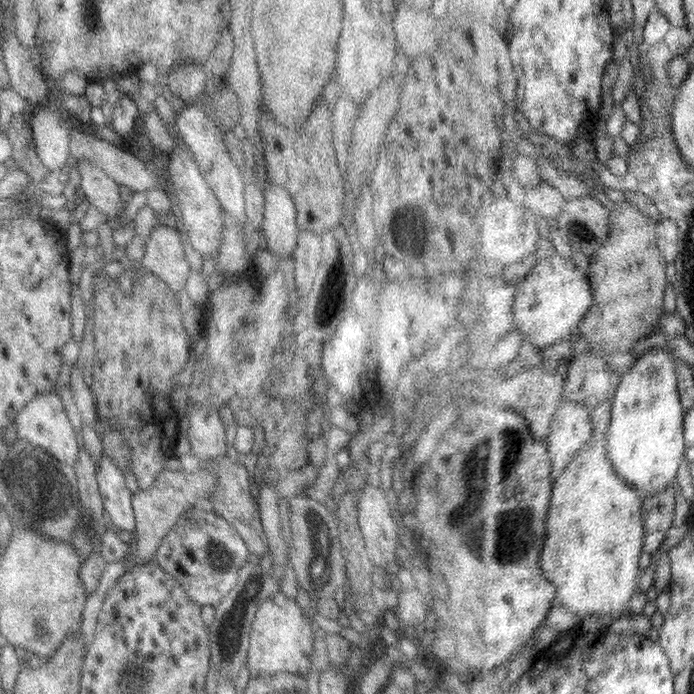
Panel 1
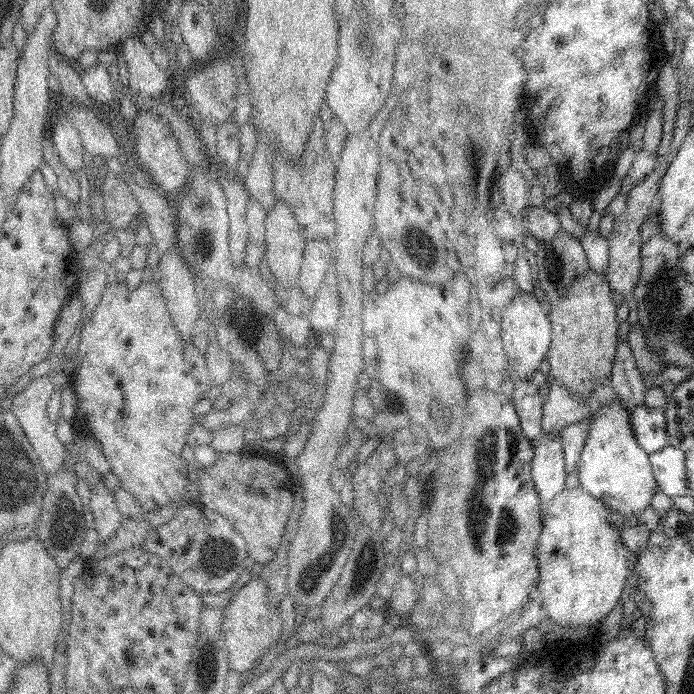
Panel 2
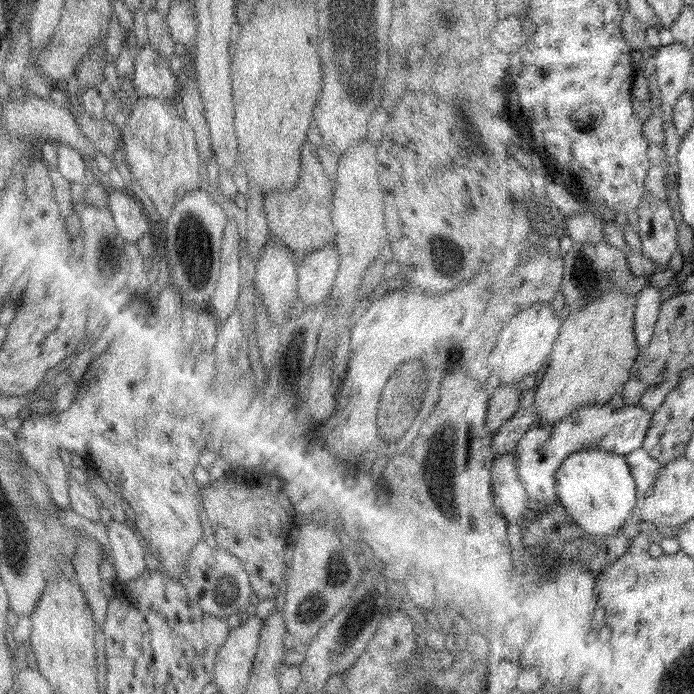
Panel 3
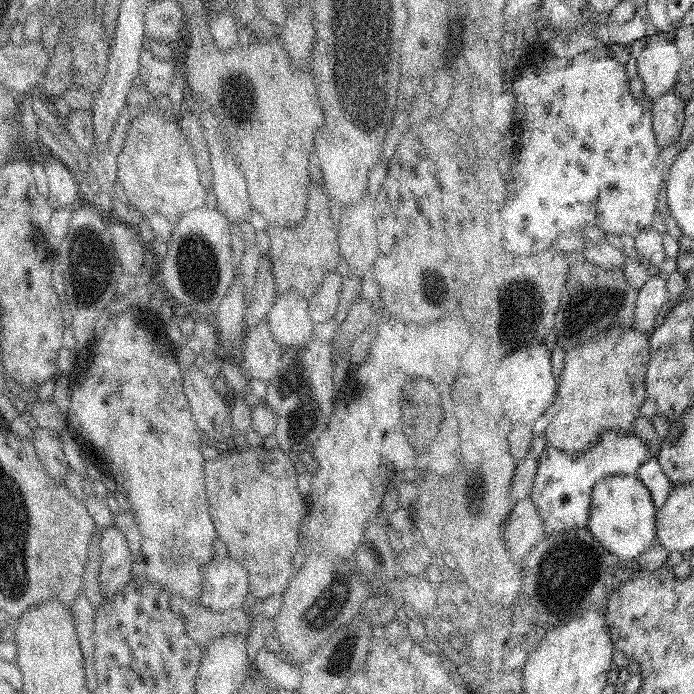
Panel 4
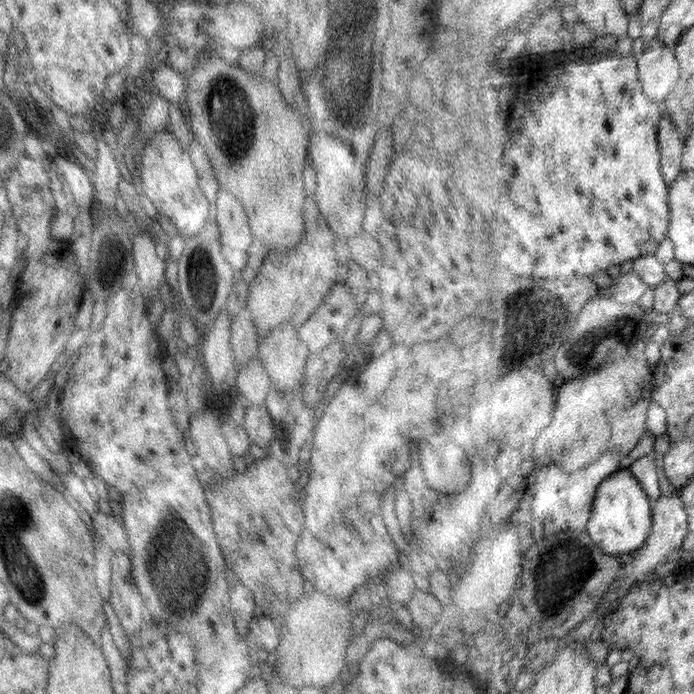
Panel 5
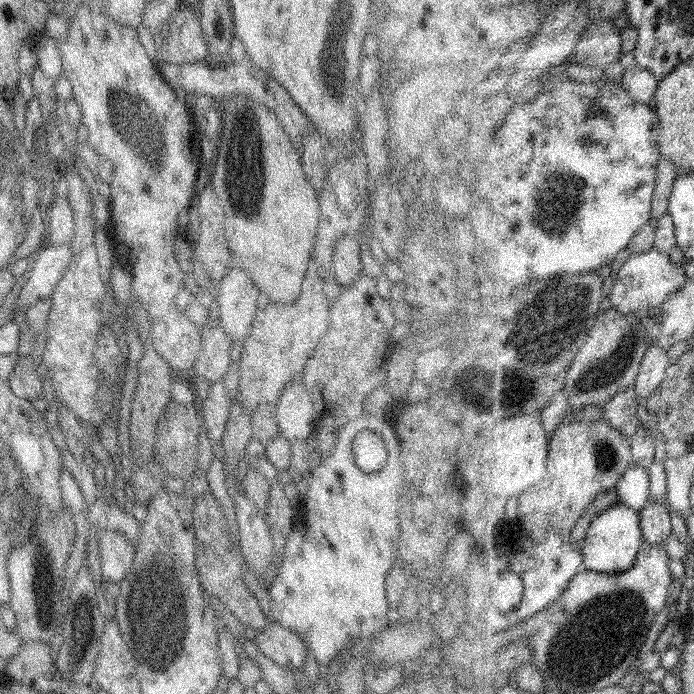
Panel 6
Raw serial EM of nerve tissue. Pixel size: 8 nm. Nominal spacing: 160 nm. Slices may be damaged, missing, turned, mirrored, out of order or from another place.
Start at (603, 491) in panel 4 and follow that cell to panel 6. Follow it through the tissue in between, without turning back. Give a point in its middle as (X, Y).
(613, 542)

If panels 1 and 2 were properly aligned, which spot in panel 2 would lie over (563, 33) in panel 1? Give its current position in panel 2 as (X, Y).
(608, 47)

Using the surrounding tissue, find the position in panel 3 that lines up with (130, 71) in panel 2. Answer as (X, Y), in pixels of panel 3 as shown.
(124, 79)

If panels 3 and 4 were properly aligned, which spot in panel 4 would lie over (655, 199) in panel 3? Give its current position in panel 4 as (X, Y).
(648, 199)

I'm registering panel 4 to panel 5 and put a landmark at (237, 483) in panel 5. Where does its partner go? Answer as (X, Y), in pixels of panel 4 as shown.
(237, 477)

